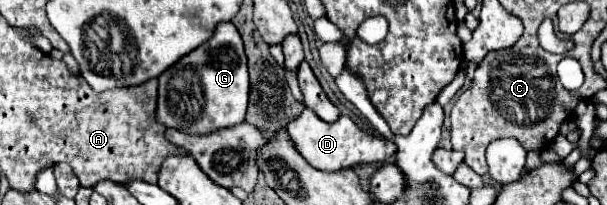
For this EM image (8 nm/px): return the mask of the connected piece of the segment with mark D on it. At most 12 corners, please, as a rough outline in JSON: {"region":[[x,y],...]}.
{"region":[[303,109],[287,123],[297,151],[317,169],[383,163],[397,149]]}

